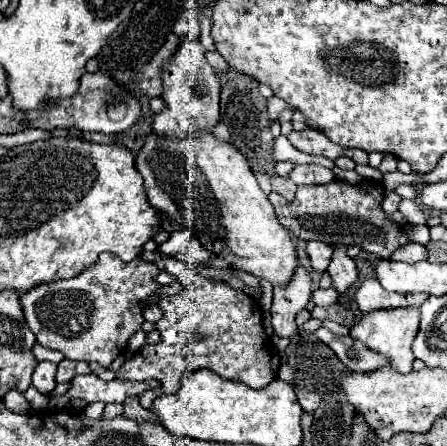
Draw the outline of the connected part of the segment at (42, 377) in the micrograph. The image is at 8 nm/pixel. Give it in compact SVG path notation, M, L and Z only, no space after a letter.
M41 361L37 364L35 372L33 372L33 386L41 392L47 394L55 388L55 375L57 372L57 364L50 361Z

